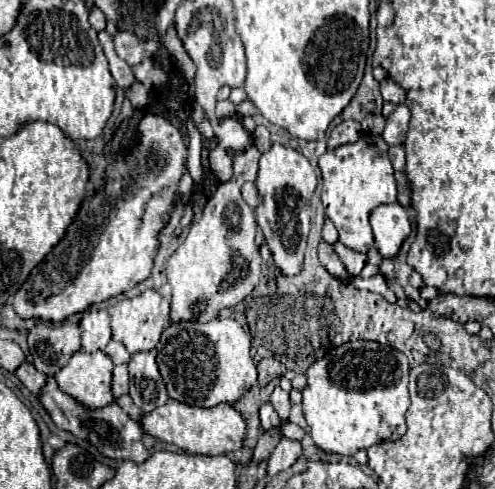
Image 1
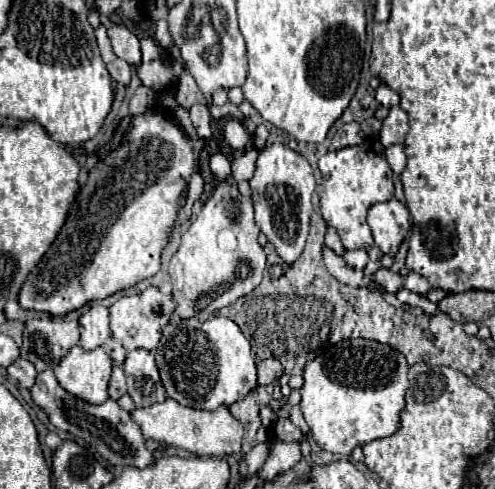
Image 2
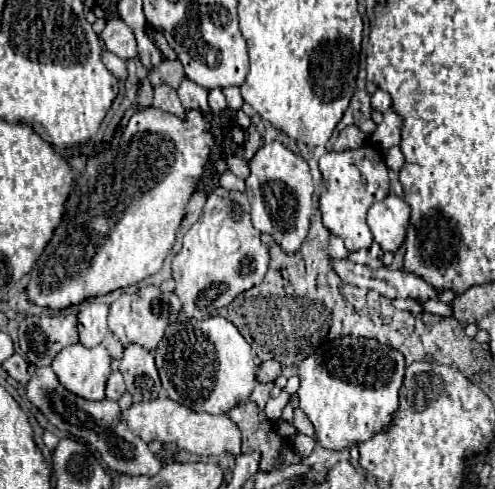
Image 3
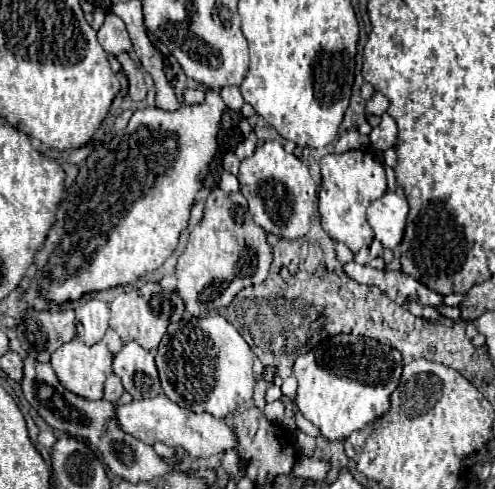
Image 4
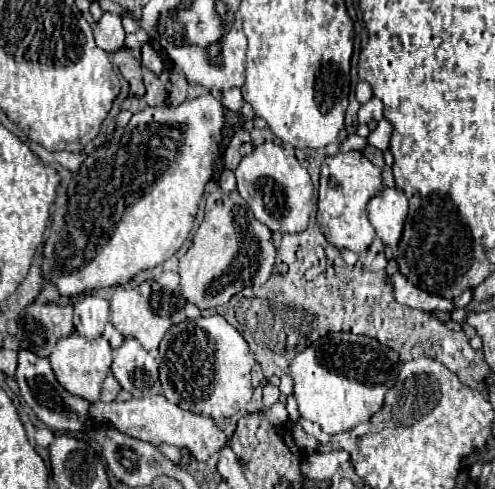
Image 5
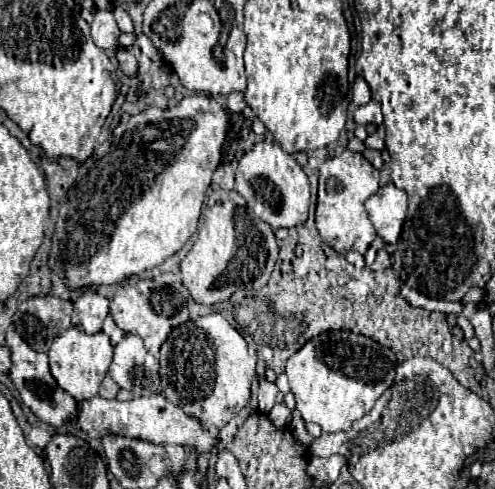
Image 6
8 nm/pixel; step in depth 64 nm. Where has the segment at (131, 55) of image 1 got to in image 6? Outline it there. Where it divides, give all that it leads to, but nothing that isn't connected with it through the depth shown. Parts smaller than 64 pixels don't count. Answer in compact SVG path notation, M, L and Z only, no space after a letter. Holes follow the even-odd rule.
M96 10L94 22L90 24L90 38L96 46L108 50L116 48L116 36L120 34L112 10Z

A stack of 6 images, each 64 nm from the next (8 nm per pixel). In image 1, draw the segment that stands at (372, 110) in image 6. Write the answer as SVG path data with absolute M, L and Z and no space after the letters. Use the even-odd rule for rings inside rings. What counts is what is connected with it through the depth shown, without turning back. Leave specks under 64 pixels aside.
M382 80L380 82L380 92L382 92L382 98L384 98L384 102L394 102L394 104L402 104L404 102L404 98L406 98L406 92L398 86L398 84L394 84L392 80Z

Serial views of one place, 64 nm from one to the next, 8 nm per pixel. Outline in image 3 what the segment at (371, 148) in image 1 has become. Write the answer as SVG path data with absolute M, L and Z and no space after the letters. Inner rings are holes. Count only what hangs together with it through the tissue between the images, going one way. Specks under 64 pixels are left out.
M362 146L346 152L328 152L320 158L320 172L324 178L324 192L320 194L320 212L324 226L344 240L350 252L360 248L370 249L372 232L366 224L366 210L388 196L388 168L382 160L382 152L376 146Z

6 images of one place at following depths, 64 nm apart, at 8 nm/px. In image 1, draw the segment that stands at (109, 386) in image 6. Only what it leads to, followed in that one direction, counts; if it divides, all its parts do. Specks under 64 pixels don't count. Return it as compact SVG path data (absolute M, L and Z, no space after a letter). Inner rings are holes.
M126 364L114 366L114 372L112 372L112 394L114 394L114 398L118 398L122 394L128 394L128 370L126 370Z

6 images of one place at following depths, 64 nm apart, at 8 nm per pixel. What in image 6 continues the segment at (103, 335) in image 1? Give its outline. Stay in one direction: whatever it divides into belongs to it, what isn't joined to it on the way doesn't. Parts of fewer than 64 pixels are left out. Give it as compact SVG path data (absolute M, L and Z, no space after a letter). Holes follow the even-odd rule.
M86 290L76 302L72 312L72 326L82 332L94 334L100 330L104 318L108 316L108 298L94 290Z

